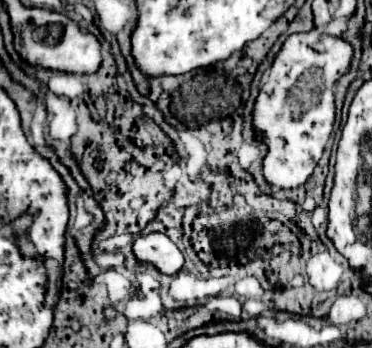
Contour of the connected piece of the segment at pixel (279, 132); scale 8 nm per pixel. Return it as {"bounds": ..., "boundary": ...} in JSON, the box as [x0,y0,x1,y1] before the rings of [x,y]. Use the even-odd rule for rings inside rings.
{"bounds":[254,35,354,189],"boundary":[[[290,35],[280,53],[274,59],[274,65],[270,69],[268,81],[260,87],[260,95],[254,105],[254,129],[262,135],[262,139],[268,143],[268,155],[264,159],[264,177],[272,187],[282,187],[282,189],[296,189],[306,183],[306,179],[312,175],[316,163],[322,157],[322,151],[334,131],[334,121],[336,121],[336,105],[334,105],[334,85],[336,81],[350,71],[354,49],[348,41],[342,37],[332,37],[332,35]],[[320,69],[320,79],[318,83],[310,81],[310,87],[306,89],[316,95],[294,95],[292,87],[298,83],[298,79],[308,73]]]}

